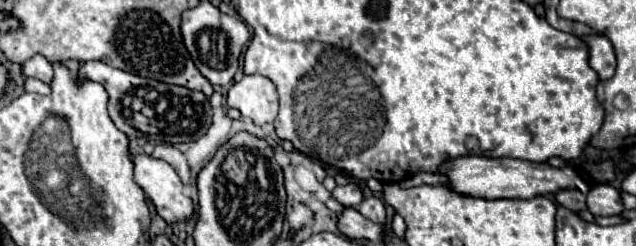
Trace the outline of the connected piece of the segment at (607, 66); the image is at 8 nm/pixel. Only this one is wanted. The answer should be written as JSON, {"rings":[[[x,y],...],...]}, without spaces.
{"rings":[[[602,34],[580,36],[580,40],[586,40],[586,44],[590,48],[590,66],[598,72],[600,80],[612,78],[612,74],[616,70],[616,56],[614,56],[614,48],[612,48],[610,40]]]}

